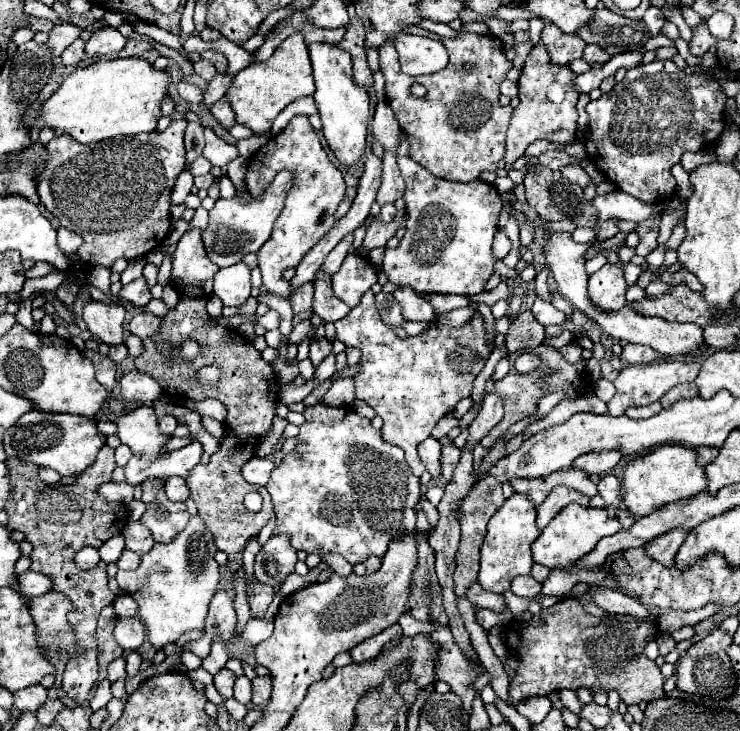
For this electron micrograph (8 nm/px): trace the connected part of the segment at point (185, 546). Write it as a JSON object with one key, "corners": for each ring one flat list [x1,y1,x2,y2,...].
{"corners":[[196,513,172,543,154,543,154,547,142,555,138,569,116,573,120,589,138,603,138,617,142,619,148,641,156,651,166,643,176,643,186,631,204,629,208,605,220,579,218,563,214,561,216,551,218,547,210,529]]}

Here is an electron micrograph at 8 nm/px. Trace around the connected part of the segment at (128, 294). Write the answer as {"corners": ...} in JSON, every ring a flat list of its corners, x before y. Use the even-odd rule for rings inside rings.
{"corners":[[142,277,136,279,136,281,132,281,132,283,128,283,128,285,124,285,118,295,120,295,122,299,130,301,130,303,136,305,136,307,144,307,144,305,148,305,148,301,152,299,150,289,148,289,148,285,146,285,146,281,144,281]]}

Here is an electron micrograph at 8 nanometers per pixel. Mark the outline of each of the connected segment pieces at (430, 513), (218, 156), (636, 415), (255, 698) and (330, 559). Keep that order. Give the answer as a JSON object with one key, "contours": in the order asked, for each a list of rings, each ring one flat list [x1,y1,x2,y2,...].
{"contours":[[[420,497,418,505,420,505,420,507,422,507,422,511,426,513,426,517,428,517,428,521,430,521,430,527,434,529,434,527,436,527,436,523,438,523,438,509,436,509,428,499,424,499,424,497]],[[210,127,204,129,206,135,206,147,202,151,202,155,216,167,224,167,228,165,232,159,238,157,238,149,234,145,228,145,226,141,222,141,220,137,214,135,214,131]],[[656,401,656,403,652,403,652,405,648,405,648,407,628,407,624,415,626,415,626,417,632,417,632,419,646,419,646,417,656,415,660,409,662,409,662,407,660,407,660,403]],[[254,677,252,679,252,703,256,707,264,707,272,693,272,679,270,677]],[[328,553,326,557,320,555,320,559,322,559,322,563,326,563,328,567,332,567,332,571,338,573,338,575,348,575,348,573,352,573,352,565,350,565,344,557,340,557,340,555,336,555,336,553]]]}

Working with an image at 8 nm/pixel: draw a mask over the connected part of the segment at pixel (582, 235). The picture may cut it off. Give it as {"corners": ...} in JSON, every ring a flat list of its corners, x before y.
{"corners":[[578,227,571,235,577,243,590,243,594,241,596,233,598,233,598,227]]}

